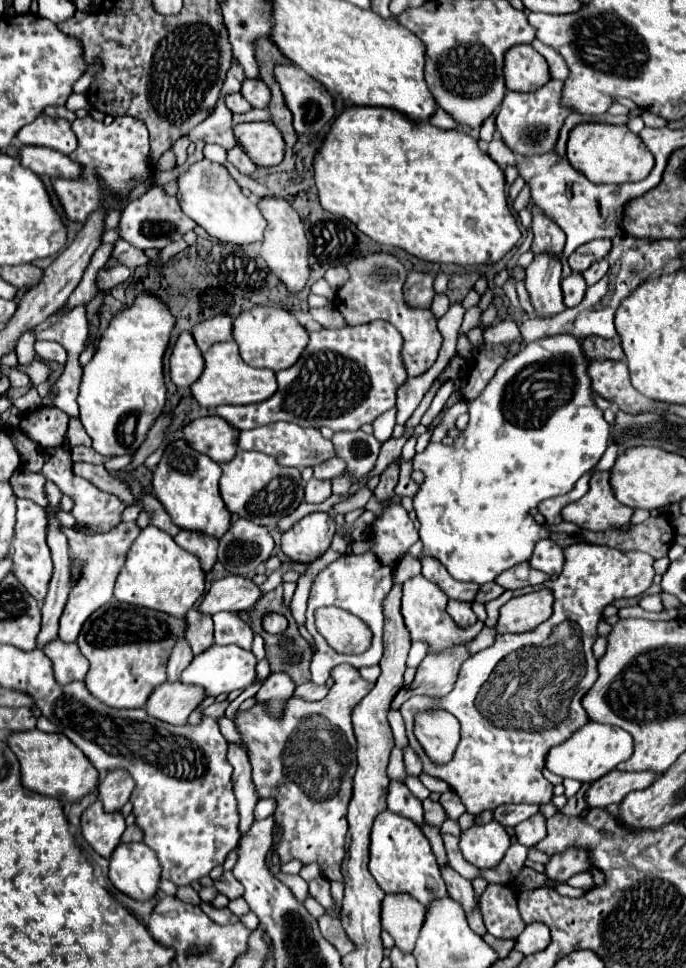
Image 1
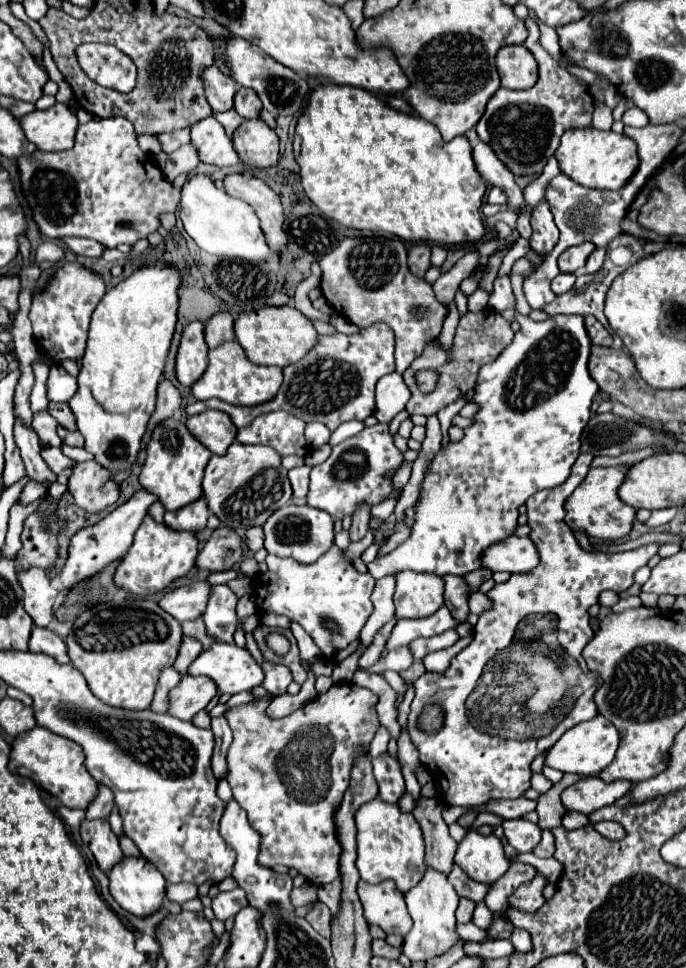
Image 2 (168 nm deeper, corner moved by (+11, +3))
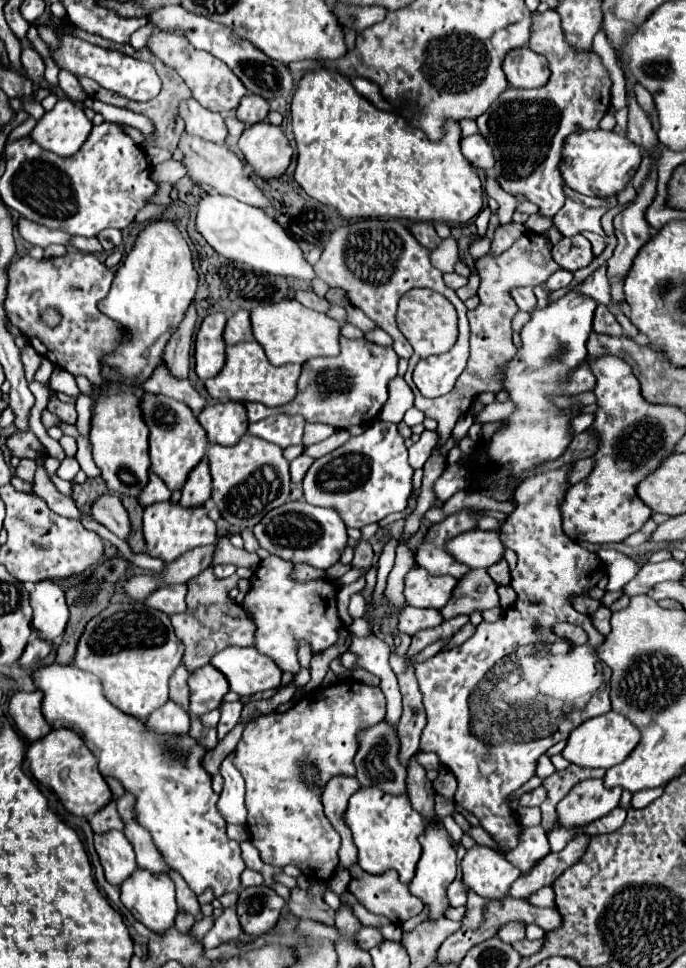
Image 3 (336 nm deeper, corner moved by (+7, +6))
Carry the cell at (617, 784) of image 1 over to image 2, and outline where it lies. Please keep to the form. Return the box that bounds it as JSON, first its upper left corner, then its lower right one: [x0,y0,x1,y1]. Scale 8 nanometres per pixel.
[562,777,632,815]

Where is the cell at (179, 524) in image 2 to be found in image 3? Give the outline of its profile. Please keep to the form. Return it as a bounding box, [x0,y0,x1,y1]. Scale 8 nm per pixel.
[180,458,212,508]

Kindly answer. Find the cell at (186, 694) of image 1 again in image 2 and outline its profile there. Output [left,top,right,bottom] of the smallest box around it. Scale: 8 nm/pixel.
[168,675,218,721]

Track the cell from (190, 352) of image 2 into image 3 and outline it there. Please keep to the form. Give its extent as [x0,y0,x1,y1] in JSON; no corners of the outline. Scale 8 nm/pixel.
[194,312,226,380]

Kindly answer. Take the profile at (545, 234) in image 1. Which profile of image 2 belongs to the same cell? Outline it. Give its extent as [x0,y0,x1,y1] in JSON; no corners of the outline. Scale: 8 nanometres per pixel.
[472,141,524,213]

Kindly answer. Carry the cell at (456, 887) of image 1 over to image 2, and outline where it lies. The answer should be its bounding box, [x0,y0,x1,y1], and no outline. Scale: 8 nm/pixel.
[412,797,458,873]

